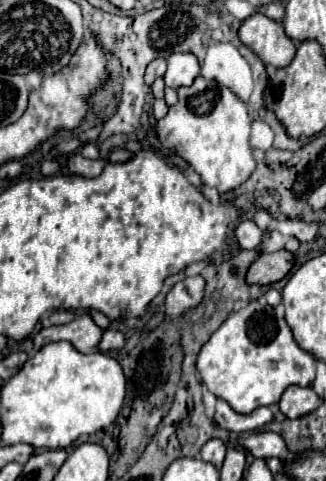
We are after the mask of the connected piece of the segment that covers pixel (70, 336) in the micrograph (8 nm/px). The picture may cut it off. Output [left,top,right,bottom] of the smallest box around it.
[34,313,102,353]

